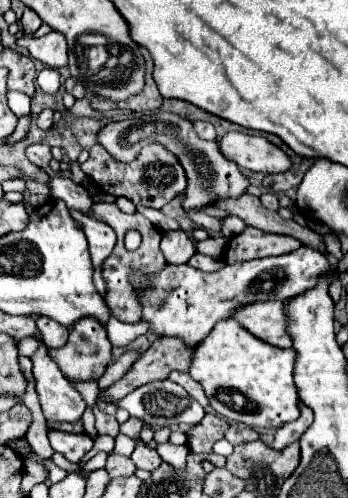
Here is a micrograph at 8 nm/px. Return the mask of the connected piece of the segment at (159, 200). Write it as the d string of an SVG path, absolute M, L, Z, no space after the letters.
M95 144L89 150L89 158L87 162L81 164L81 170L95 182L99 184L99 188L107 194L113 196L127 196L131 198L137 206L151 206L151 208L161 208L165 206L173 196L177 196L181 190L185 190L187 186L187 176L183 166L179 164L177 156L173 152L169 152L165 146L161 144L149 144L141 150L141 154L137 156L137 160L133 160L131 164L121 164L117 160L113 160L113 156L101 146Z

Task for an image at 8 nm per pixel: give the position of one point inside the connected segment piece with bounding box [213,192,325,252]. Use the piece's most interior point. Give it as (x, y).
(248, 207)

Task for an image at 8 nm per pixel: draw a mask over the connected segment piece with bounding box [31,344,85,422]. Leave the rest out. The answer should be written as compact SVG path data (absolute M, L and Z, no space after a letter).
M41 344L41 348L31 356L33 360L33 376L35 376L35 390L39 396L39 404L43 410L45 420L49 422L77 422L85 410L85 402L81 394L71 386L71 382L63 376L63 372L57 368L57 364L49 358L47 346Z

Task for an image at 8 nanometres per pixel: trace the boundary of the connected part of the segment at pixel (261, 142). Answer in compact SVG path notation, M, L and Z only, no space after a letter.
M229 132L219 140L221 152L235 164L263 174L281 174L291 168L291 158L263 136Z

